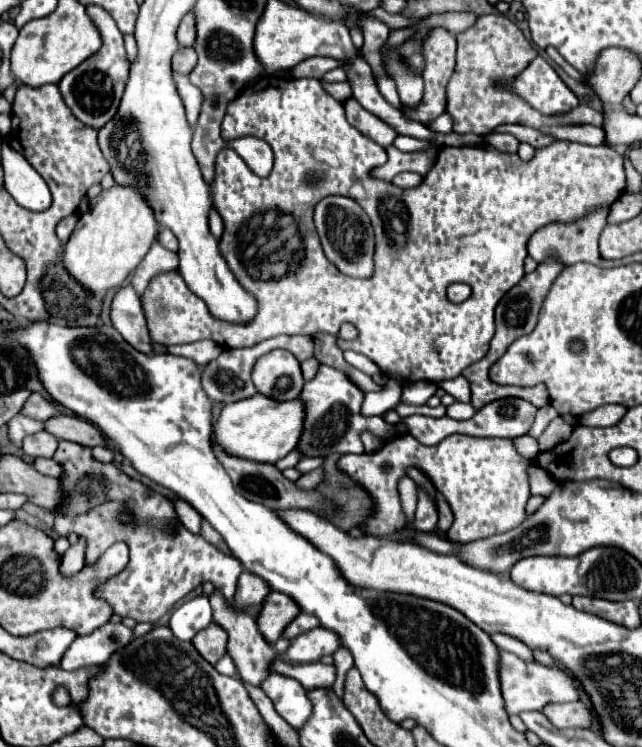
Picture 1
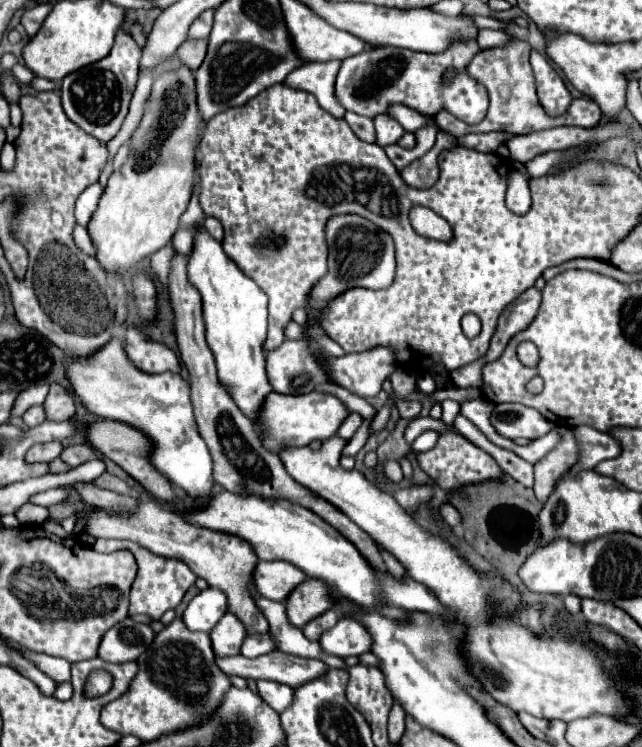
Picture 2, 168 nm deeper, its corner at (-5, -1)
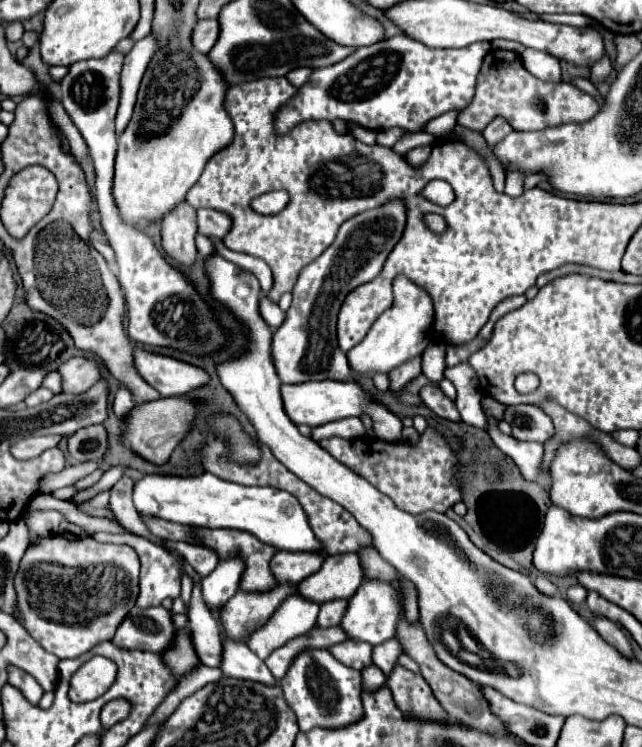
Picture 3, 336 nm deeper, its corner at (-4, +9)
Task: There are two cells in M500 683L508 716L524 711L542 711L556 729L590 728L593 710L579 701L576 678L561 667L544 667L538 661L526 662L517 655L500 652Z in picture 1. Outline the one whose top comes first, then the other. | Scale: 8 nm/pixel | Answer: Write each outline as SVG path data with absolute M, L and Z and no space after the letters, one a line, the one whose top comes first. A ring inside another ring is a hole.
M500 652L500 683L504 709L508 716L524 711L542 711L547 703L566 703L579 700L576 678L561 667L544 667L538 661L526 662L517 655Z
M581 701L566 703L547 703L542 709L556 729L590 728L593 722L593 710Z

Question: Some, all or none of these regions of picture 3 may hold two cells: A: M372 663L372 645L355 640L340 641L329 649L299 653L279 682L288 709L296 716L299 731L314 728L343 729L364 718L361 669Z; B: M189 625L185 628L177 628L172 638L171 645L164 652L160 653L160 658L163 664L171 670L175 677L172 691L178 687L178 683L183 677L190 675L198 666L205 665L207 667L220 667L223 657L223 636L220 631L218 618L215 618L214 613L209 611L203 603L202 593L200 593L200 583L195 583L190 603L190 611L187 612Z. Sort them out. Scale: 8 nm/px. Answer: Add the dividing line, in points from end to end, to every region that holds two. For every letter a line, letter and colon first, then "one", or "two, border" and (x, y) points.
A: two, border (328, 649), (331, 654), (343, 663), (360, 671)
B: two, border (189, 626), (194, 651), (202, 664)

